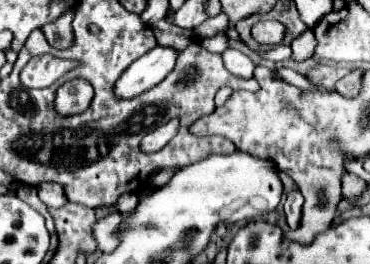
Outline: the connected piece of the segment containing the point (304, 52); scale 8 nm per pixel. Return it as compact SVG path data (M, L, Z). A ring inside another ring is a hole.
M307 29L293 43L291 43L291 59L295 62L303 62L314 55L317 41L312 29Z

